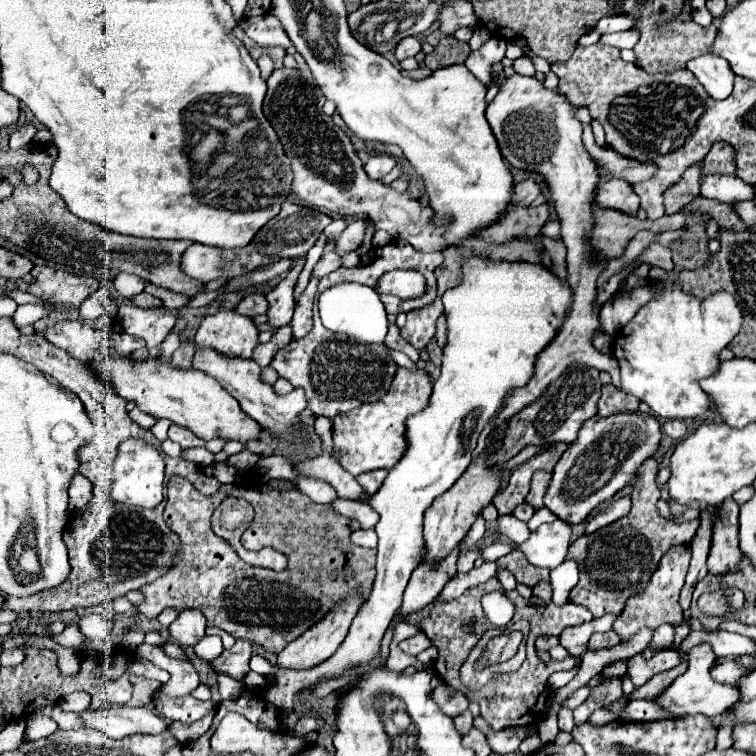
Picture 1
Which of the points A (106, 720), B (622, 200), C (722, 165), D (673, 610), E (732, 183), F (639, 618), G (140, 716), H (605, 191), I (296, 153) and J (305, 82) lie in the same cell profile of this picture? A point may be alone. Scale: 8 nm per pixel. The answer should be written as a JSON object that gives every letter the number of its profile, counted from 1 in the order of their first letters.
{"A":1,"B":2,"C":3,"D":4,"E":5,"F":4,"G":1,"H":2,"I":6,"J":6}

